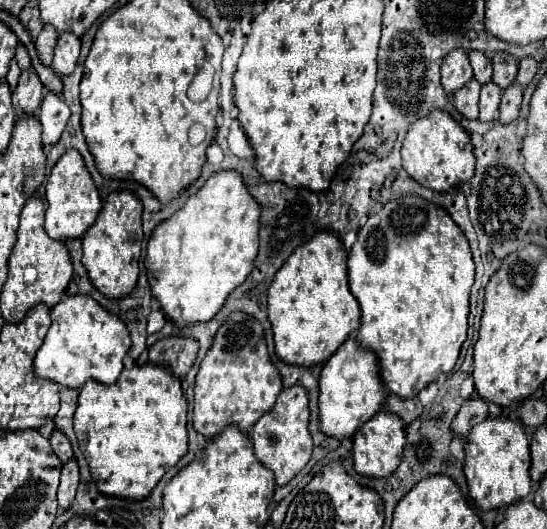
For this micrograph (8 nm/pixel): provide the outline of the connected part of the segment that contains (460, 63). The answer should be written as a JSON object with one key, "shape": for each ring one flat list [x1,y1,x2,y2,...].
{"shape":[[464,50,450,52,442,64,442,88,448,94,454,94,470,80,472,80,472,66,468,54]]}

